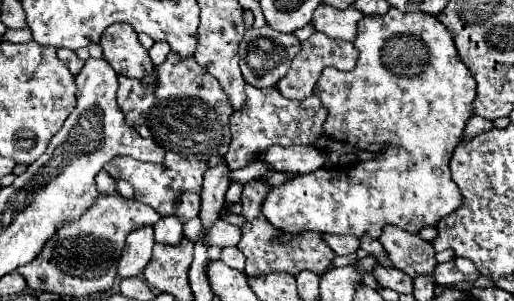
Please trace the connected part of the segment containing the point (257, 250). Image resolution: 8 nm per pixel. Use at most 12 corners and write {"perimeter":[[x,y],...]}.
{"perimeter":[[244,184],[246,224],[238,248],[246,274],[310,270],[322,276],[338,254],[324,234],[286,232],[262,218],[272,186]]}

